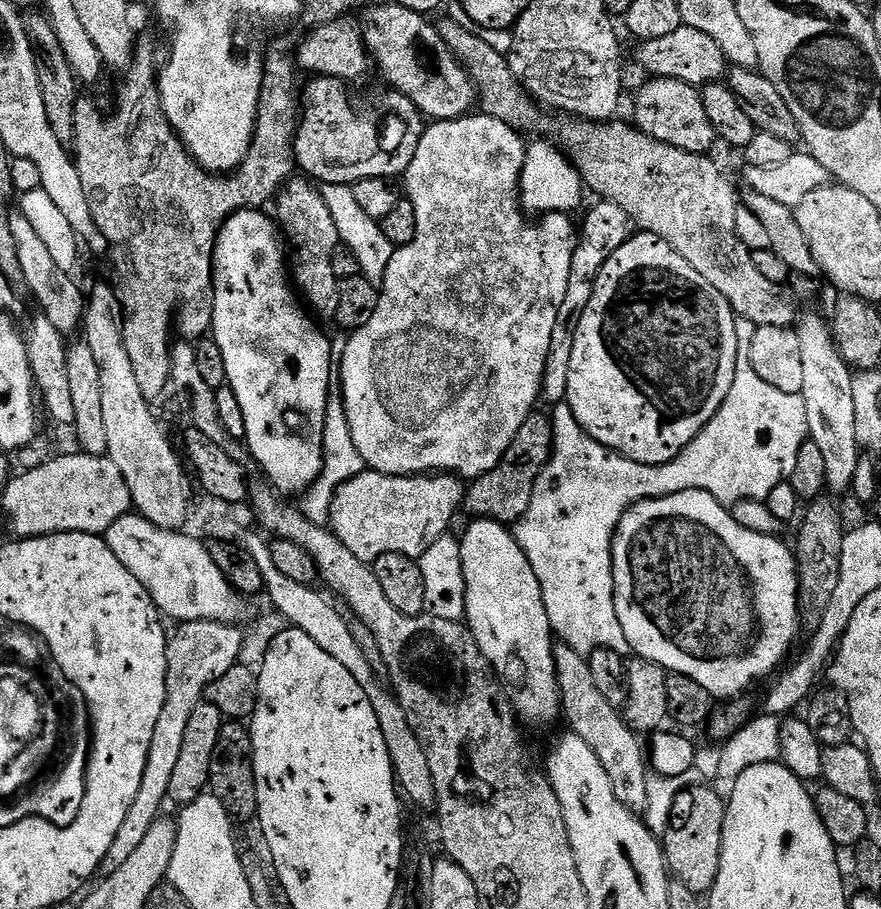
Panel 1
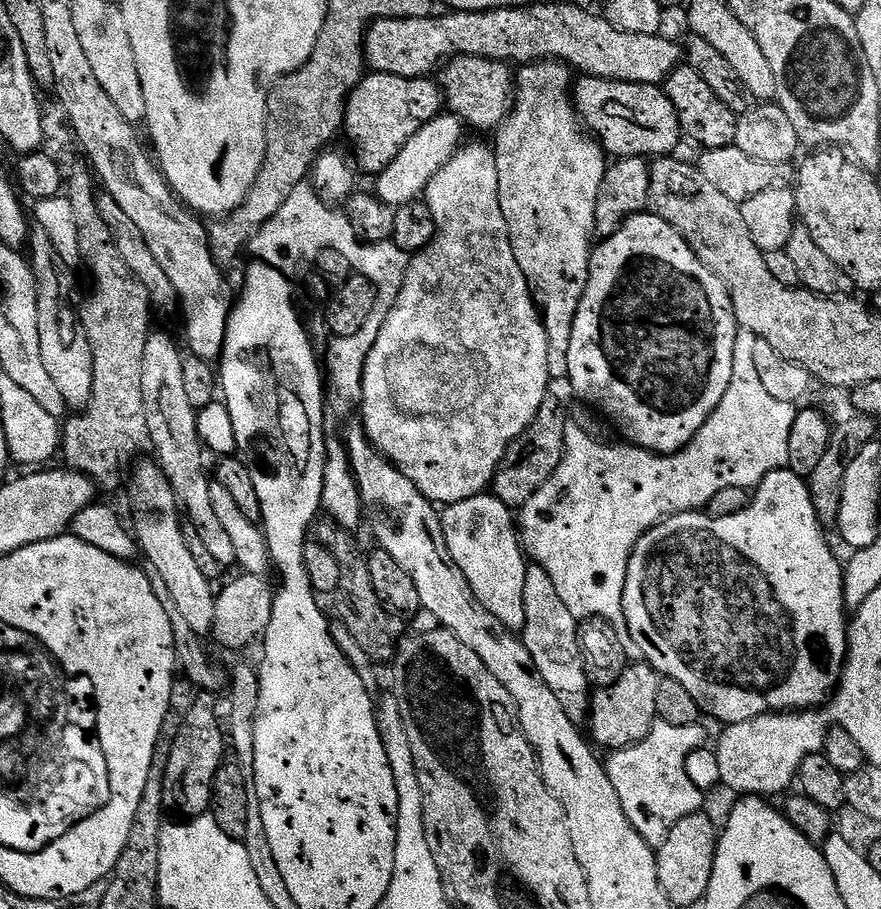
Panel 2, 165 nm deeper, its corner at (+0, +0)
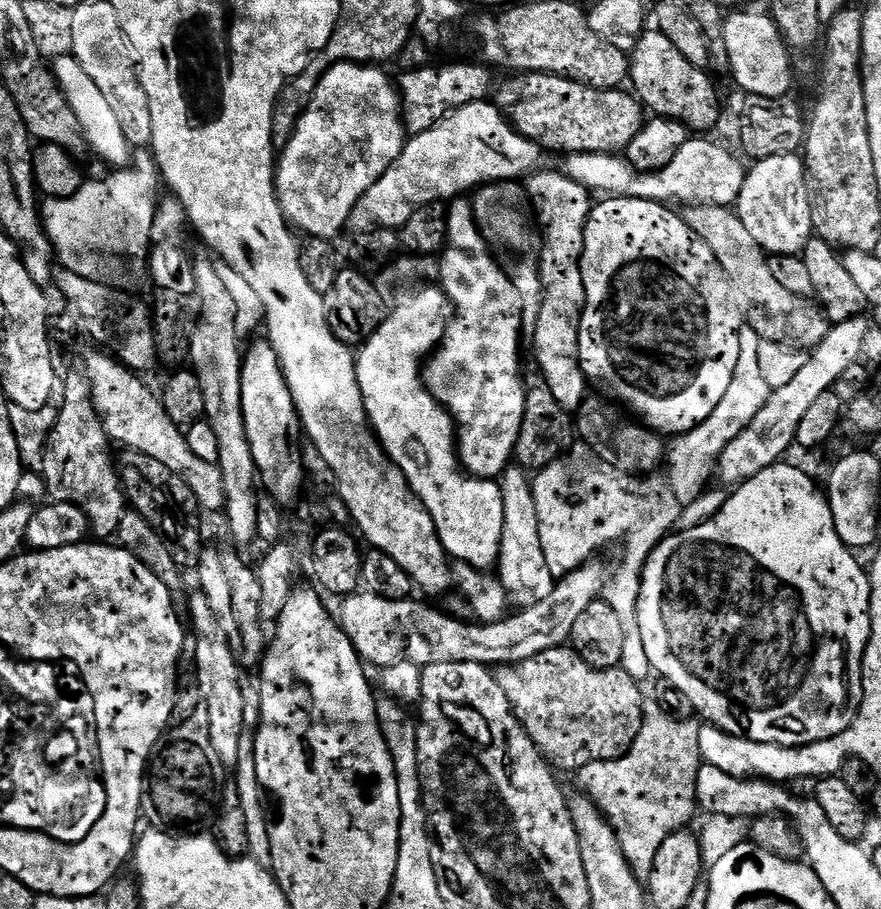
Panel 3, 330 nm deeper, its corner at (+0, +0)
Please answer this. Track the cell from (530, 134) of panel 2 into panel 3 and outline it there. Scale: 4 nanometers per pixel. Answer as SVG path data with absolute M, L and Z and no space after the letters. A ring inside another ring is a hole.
M537 170L527 177L526 187L531 207L538 217L544 241L539 277L544 278L544 301L536 316L536 360L540 363L542 382L572 414L586 399L586 377L580 365L580 315L584 313L584 279L580 259L584 253L584 231L594 207L589 189L574 182L563 171Z

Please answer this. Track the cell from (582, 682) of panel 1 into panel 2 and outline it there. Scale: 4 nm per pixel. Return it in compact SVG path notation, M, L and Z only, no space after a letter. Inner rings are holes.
M535 566L529 567L526 574L522 602L526 612L526 622L522 629L526 650L530 650L530 658L534 658L538 674L542 674L542 682L546 682L546 686L554 690L558 702L562 702L562 710L566 710L576 725L583 725L590 711L590 685L580 649L580 630L576 616L566 610L566 602L562 602L554 582L550 582L550 576Z

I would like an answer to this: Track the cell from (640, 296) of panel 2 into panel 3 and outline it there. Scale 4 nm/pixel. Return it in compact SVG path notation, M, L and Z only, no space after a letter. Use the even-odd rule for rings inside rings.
M629 196L601 200L604 201L601 204L599 201L588 216L584 231L584 253L580 259L584 279L584 313L580 315L580 365L591 383L593 380L598 387L609 392L607 395L613 401L621 400L630 411L637 412L641 416L637 417L653 432L664 438L683 436L710 418L734 380L739 356L739 332L746 324L744 313L740 311L740 303L734 286L730 286L730 278L726 278L724 268L718 258L714 258L714 250L710 250L710 246L706 246L706 242L694 234L679 211L671 212L673 209L669 205L660 204L657 200L639 200Z

